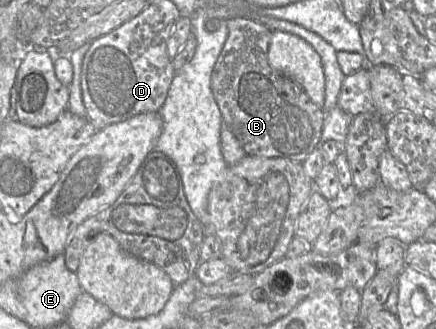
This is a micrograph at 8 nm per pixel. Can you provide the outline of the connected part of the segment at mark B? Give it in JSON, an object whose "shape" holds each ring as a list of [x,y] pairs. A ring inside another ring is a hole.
{"shape":[[[235,17],[227,20],[227,26],[228,37],[211,76],[211,88],[222,120],[247,156],[279,157],[302,164],[315,148],[320,147],[324,110],[313,103],[293,79],[270,66],[268,49],[272,31],[265,24],[247,17]]]}

